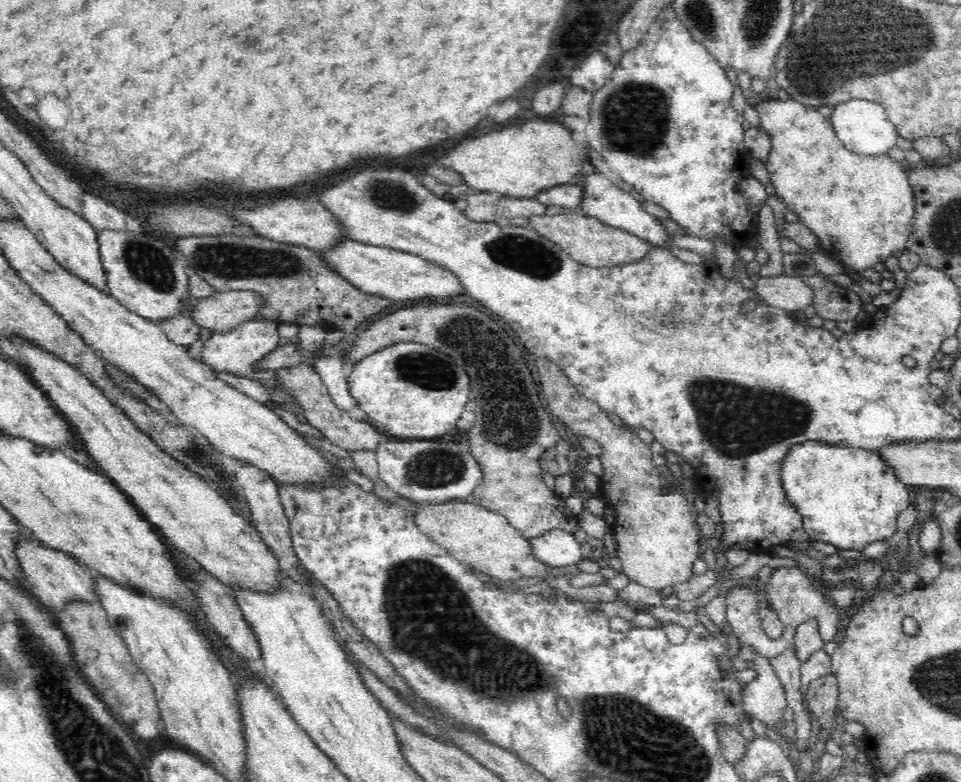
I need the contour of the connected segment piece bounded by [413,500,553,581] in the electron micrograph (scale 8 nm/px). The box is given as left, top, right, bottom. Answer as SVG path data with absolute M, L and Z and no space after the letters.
M471 500L450 501L436 505L413 506L414 521L419 529L446 550L455 560L467 568L479 570L485 575L502 581L523 578L550 578L552 567L539 562L534 556L527 538L509 523L501 514L492 512Z

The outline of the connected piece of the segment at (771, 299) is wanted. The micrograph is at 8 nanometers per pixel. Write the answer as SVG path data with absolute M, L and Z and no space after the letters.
M779 275L777 277L760 277L753 288L759 300L768 306L798 315L811 311L813 290L801 277Z

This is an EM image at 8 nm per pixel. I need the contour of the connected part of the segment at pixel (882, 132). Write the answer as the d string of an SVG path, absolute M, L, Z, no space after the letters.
M855 99L838 104L830 118L837 138L844 144L845 149L856 155L864 158L879 156L896 147L899 137L896 127L890 121L886 110L876 102Z

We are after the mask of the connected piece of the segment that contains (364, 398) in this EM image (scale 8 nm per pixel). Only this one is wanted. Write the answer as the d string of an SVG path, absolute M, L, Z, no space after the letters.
M399 342L369 354L354 365L347 381L357 407L368 415L366 421L389 437L441 437L456 426L470 392L464 368L443 352L417 342Z

